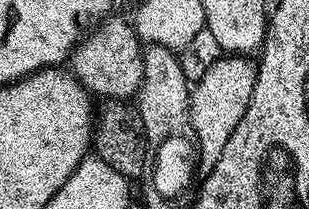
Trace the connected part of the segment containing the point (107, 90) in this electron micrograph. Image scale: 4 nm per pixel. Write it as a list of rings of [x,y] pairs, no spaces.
[[[116,17],[106,22],[95,37],[88,38],[74,51],[72,73],[78,78],[79,85],[95,98],[125,102],[133,98],[142,85],[145,69],[143,54],[144,45],[139,41],[133,24]]]

